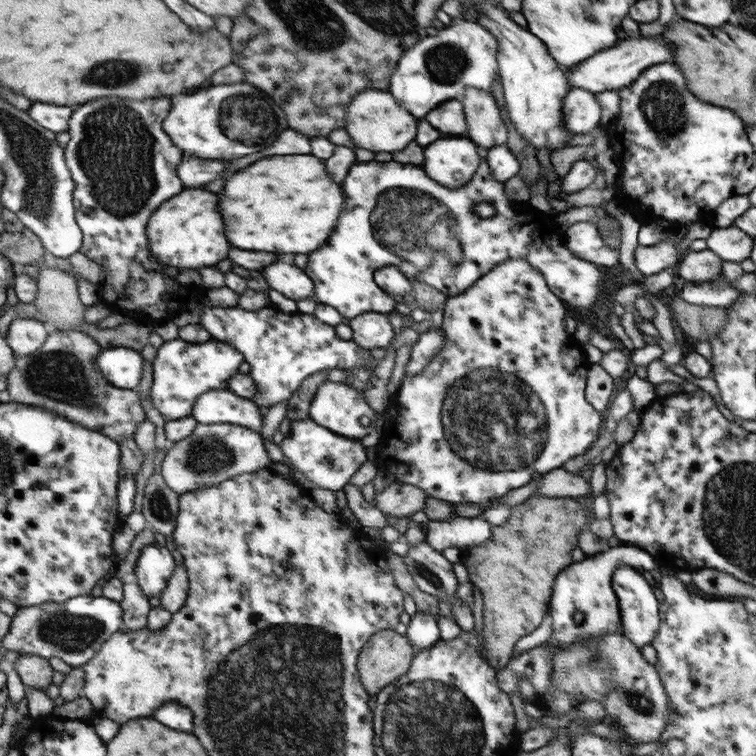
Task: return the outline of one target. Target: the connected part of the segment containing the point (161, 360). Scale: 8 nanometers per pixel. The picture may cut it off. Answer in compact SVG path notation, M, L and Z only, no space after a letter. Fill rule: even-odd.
M182 338L167 341L166 344L158 348L154 367L154 380L150 388L151 401L154 407L167 421L183 419L193 415L193 407L198 398L211 390L227 389L229 387L229 379L239 373L239 366L246 362L245 355L239 353L237 348L227 342L221 342L217 339L212 339L204 344L194 344L187 342Z

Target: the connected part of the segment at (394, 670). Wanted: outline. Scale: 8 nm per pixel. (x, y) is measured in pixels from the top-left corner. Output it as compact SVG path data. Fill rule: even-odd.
M393 629L380 630L371 636L357 658L359 678L373 696L407 673L415 648L410 640Z

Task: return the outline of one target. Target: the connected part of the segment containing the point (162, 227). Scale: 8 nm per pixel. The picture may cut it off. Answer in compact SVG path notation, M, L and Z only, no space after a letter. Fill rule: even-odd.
M185 190L183 194L165 202L151 217L147 229L150 236L150 251L165 267L207 268L215 266L229 256L231 242L225 232L225 220L219 206L219 194L207 190Z

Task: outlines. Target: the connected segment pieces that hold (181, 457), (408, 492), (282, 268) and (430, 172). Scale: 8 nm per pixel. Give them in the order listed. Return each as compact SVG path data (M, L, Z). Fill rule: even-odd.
M200 423L191 436L168 445L161 473L167 485L182 495L219 486L240 474L267 469L269 464L264 438L256 430L239 425Z
M394 482L385 486L379 494L374 494L374 507L388 517L395 516L402 520L421 511L427 497L415 486Z
M275 262L263 274L267 278L269 288L277 290L285 298L294 301L304 298L315 299L314 283L309 276L305 276L305 272L300 268L283 264L283 262Z
M464 136L435 140L425 150L427 158L421 168L432 181L448 189L467 184L480 165L475 144Z

